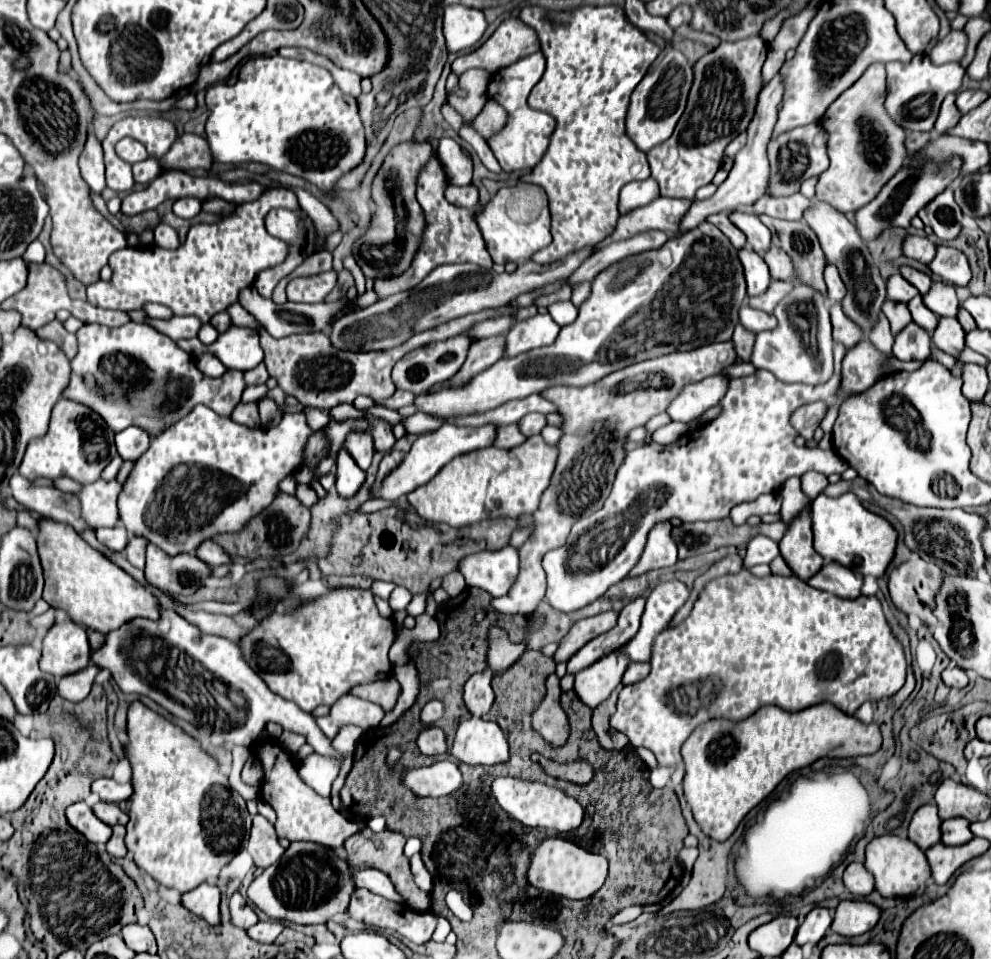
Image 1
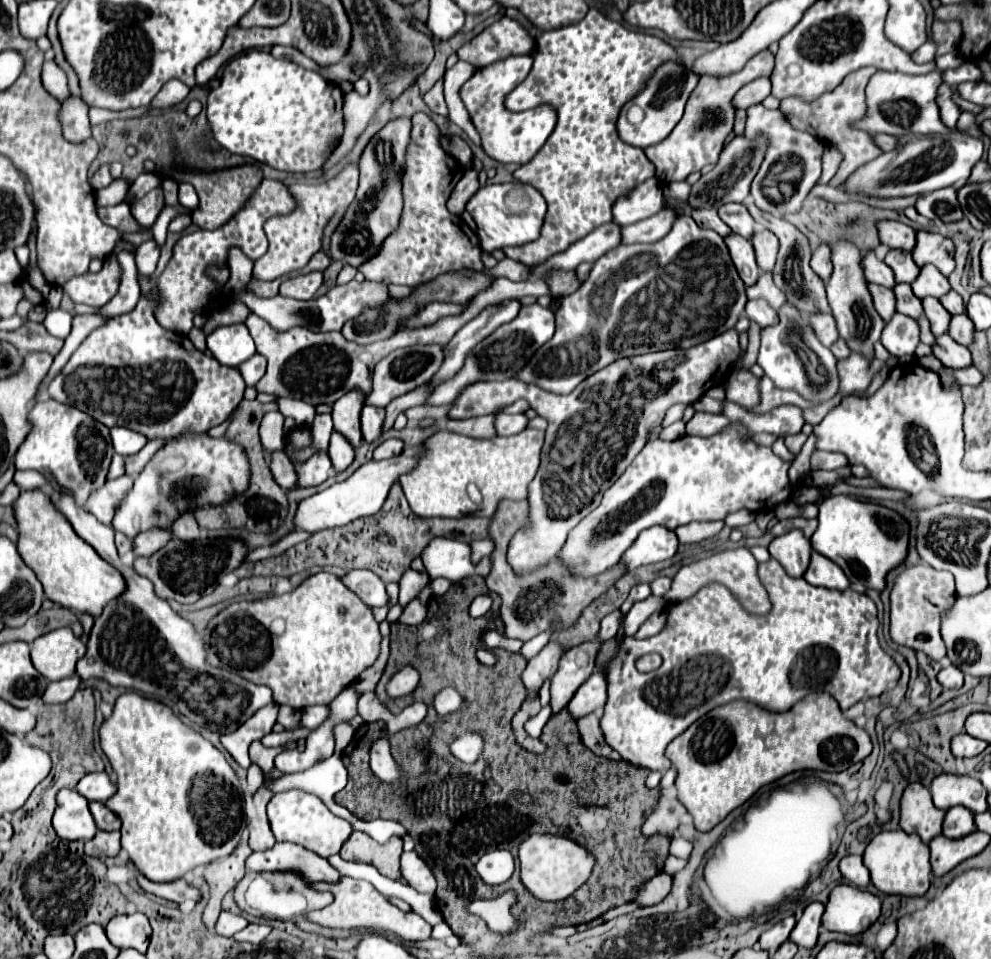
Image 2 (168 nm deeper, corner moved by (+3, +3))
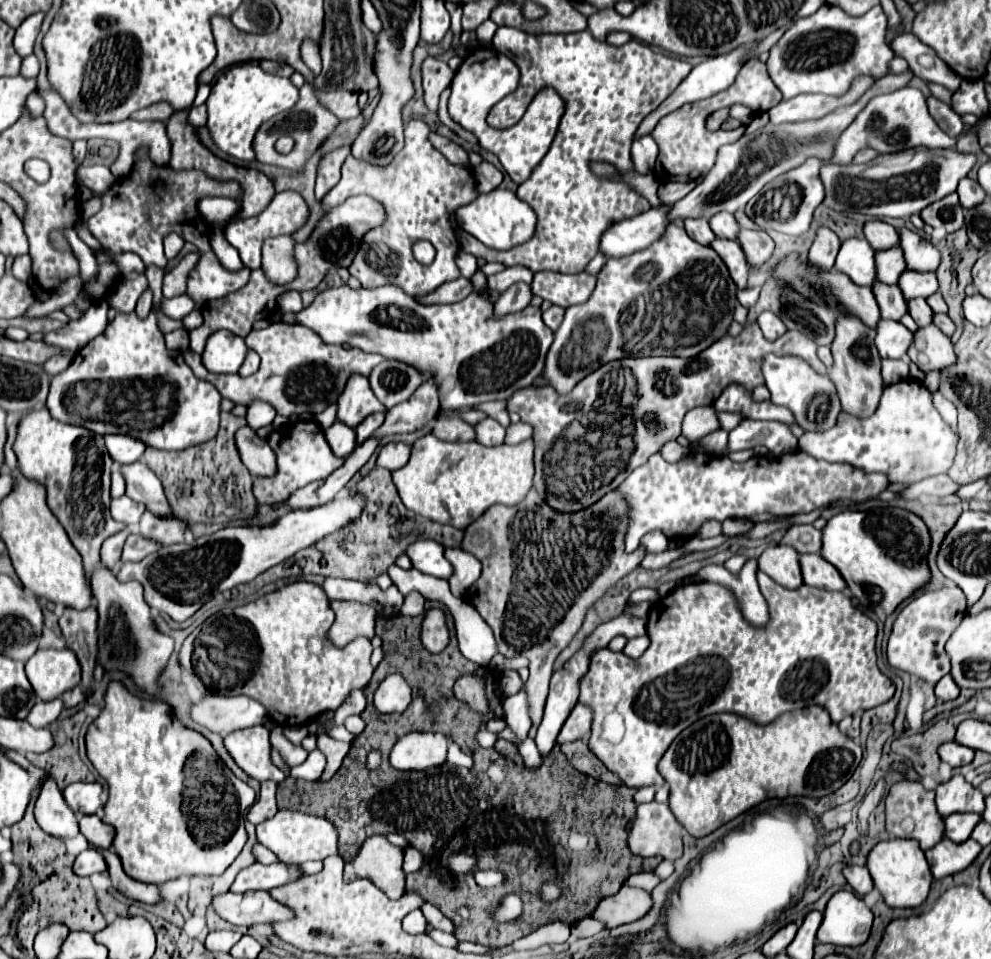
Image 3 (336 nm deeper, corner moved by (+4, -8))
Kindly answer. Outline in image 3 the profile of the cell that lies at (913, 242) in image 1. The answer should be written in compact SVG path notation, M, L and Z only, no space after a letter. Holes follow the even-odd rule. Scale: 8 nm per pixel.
M868 221L864 225L864 237L868 239L868 243L880 251L880 249L888 249L898 245L898 229L894 229L892 225L884 223L884 221Z

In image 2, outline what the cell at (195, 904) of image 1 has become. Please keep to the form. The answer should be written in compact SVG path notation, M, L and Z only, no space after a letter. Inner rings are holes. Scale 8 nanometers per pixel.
M137 876L137 882L139 882L139 886L145 892L153 892L155 896L165 898L165 900L171 900L171 902L177 902L177 904L181 904L183 898L185 900L193 900L193 902L199 902L201 900L201 892L197 888L193 888L191 884L187 884L187 880L183 880L183 878L179 882L159 884L159 882L147 880L145 876Z

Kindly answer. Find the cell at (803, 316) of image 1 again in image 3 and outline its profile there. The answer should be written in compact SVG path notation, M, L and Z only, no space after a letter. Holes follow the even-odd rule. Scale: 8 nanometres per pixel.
M766 355L762 373L766 379L766 387L772 393L772 403L790 409L796 423L804 431L826 431L834 427L840 415L840 401L828 375L814 373L814 369L810 369L810 365L806 365L806 361L802 361L800 357L776 357L776 355Z

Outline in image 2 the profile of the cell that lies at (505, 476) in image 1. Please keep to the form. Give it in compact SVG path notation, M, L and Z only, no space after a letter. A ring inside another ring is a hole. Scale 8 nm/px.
M527 428L515 436L507 438L495 436L491 440L473 440L461 434L453 434L449 430L441 430L425 440L431 442L431 454L427 454L427 458L423 458L423 462L419 462L419 466L411 474L405 474L399 482L403 486L411 510L421 518L433 518L433 516L461 518L467 514L483 514L491 518L503 498L507 500L527 498L527 486L535 478L535 472L541 462L543 438L545 432L533 428Z

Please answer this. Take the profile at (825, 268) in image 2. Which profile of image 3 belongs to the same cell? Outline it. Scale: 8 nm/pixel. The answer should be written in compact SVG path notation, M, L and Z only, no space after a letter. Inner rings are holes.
M820 227L816 233L816 239L810 247L808 259L812 261L812 265L818 265L822 269L832 269L834 257L838 253L838 245L840 245L838 235L834 231L830 231L828 227Z

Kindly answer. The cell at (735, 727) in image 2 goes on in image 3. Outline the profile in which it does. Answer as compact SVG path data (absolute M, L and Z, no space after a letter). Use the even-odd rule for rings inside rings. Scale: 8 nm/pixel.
M820 705L790 711L768 725L758 725L734 713L716 713L694 721L668 747L660 759L658 771L670 785L670 811L692 837L704 837L762 803L768 797L812 797L820 799L840 789L854 773L862 759L862 749L850 737L838 731Z

